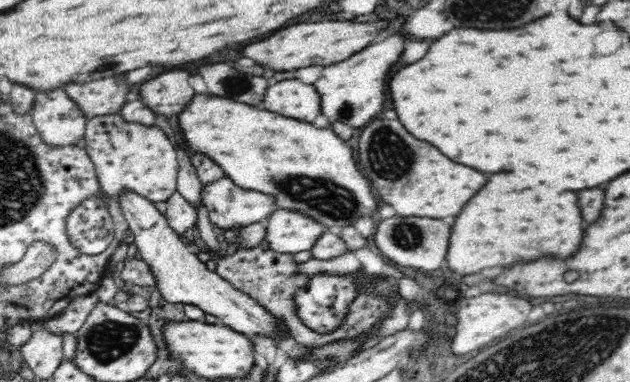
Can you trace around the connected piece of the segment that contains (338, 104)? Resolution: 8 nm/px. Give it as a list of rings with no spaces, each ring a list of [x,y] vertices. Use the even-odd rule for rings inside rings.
[[[390,35],[382,43],[368,45],[364,51],[358,51],[342,63],[324,66],[320,78],[313,86],[320,94],[320,114],[326,117],[328,127],[337,121],[350,127],[362,127],[382,111],[386,103],[388,75],[400,59],[404,39],[404,35]]]

